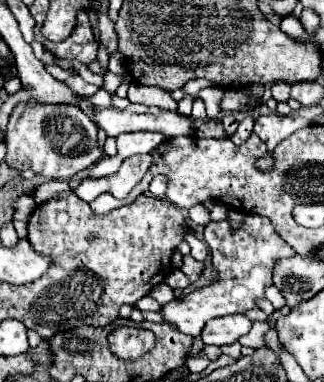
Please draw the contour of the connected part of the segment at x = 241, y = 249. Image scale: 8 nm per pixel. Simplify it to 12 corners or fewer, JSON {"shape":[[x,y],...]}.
{"shape":[[261,215],[241,229],[205,225],[219,279],[161,307],[197,337],[215,317],[245,313],[295,255]]}

